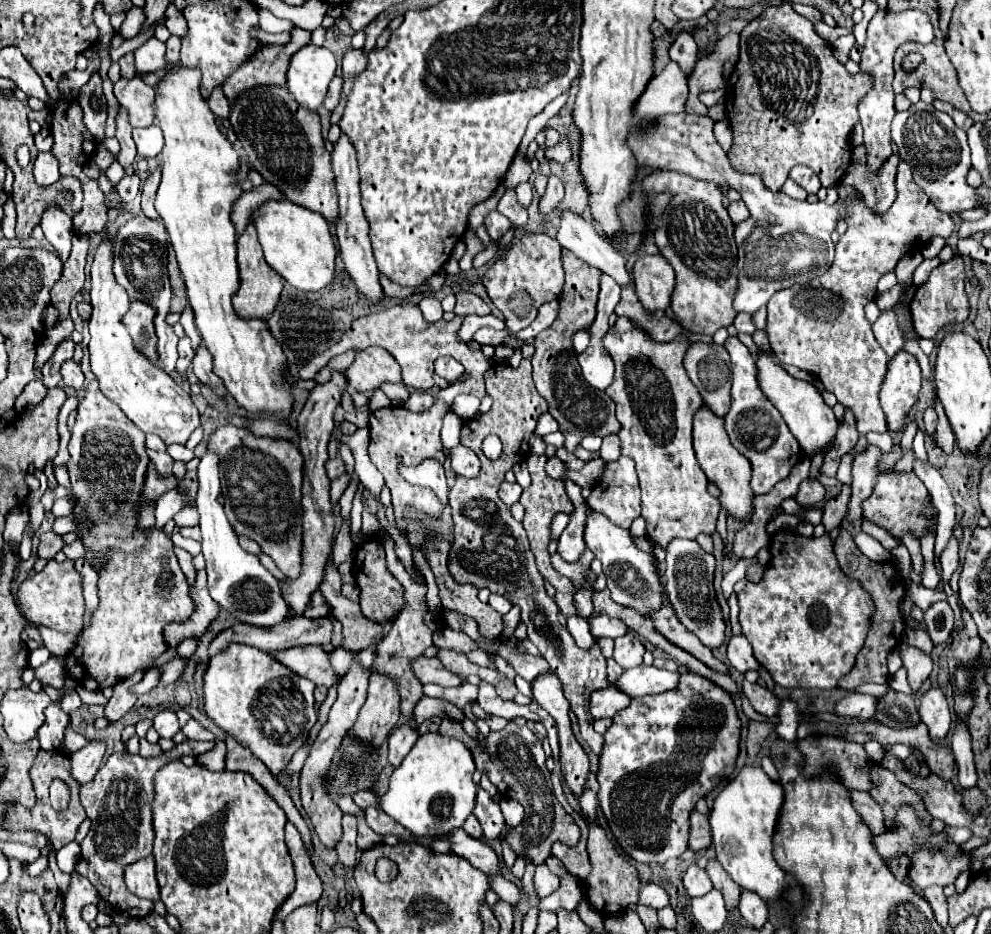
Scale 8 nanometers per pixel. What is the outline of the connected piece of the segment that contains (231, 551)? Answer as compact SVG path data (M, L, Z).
M207 451L199 463L199 493L195 505L201 515L201 533L203 533L203 555L207 559L207 575L209 575L209 593L221 605L221 609L229 611L235 619L259 627L271 627L281 623L287 617L293 617L287 611L287 603L283 603L279 581L259 563L259 559L237 543L237 535L231 523L225 517L221 503L217 503L221 491L219 483L219 459Z

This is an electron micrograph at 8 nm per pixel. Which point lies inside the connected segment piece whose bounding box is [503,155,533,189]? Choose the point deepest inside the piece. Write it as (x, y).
(519, 171)

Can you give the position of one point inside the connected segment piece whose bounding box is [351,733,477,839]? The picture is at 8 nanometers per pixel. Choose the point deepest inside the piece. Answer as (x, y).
(432, 792)

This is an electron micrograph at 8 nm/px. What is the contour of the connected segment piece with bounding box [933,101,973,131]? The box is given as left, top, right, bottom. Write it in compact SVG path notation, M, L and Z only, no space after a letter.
M933 101L933 105L935 105L939 111L947 113L947 115L955 121L955 125L957 125L957 127L961 127L963 131L967 131L967 129L973 125L973 119L971 119L969 115L965 115L963 111L959 111L959 109L951 107L949 103L943 103L943 101Z

